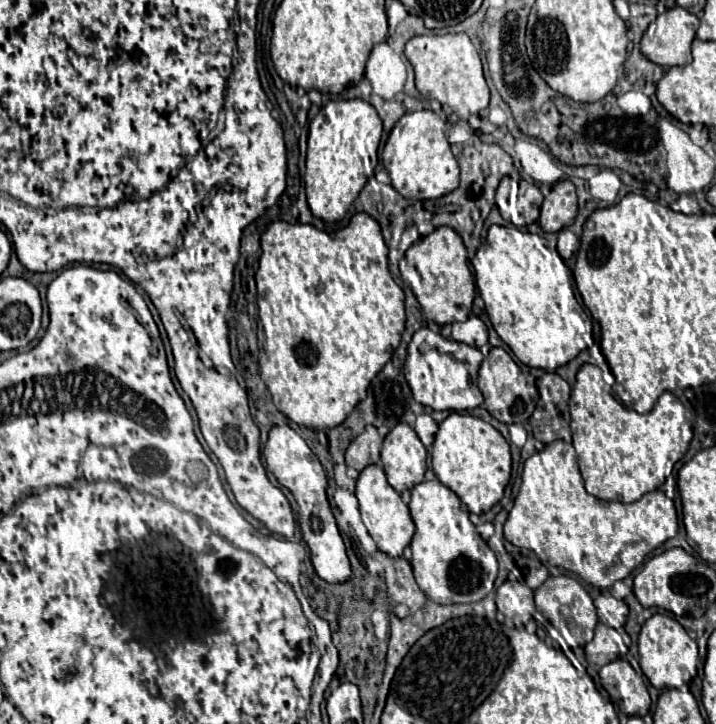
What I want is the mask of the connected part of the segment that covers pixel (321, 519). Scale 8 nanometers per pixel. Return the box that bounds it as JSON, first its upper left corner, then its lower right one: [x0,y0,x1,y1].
[265,426,351,584]

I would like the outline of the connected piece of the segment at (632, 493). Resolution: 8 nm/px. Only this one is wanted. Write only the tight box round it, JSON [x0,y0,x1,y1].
[569,364,693,502]

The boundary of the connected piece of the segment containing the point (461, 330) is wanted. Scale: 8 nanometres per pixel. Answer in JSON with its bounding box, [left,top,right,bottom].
[451,316,487,348]

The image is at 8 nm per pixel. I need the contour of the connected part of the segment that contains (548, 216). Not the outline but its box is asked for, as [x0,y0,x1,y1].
[539,180,577,232]

